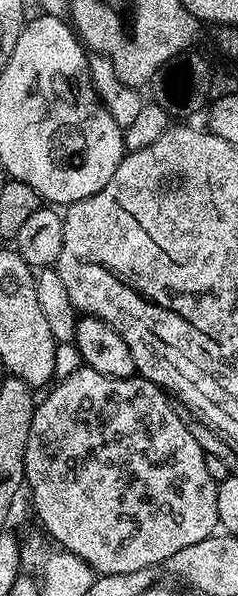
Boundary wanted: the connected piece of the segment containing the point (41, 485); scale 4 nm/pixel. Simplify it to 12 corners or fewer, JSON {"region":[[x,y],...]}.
{"region":[[87,367],[32,410],[41,527],[93,574],[217,532],[165,390]]}

